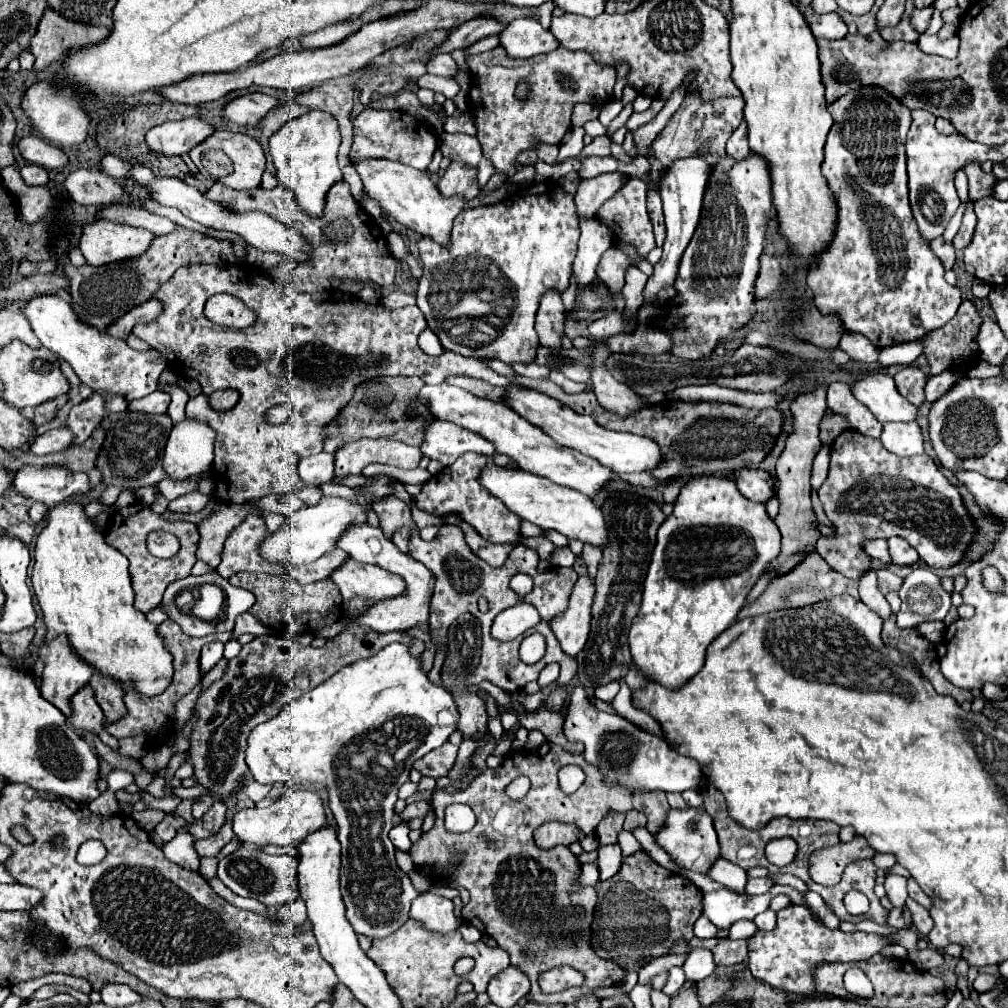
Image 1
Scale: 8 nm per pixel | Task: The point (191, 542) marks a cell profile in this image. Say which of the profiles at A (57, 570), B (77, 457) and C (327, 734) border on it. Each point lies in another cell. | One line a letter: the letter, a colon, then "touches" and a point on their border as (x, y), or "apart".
A: touches (128, 571)
B: apart
C: apart

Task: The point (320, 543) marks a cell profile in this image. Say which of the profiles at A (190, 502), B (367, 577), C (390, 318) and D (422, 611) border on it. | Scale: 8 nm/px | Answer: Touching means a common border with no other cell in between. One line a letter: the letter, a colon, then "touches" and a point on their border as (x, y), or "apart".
A: apart
B: apart
C: touches (316, 503)
D: touches (347, 529)

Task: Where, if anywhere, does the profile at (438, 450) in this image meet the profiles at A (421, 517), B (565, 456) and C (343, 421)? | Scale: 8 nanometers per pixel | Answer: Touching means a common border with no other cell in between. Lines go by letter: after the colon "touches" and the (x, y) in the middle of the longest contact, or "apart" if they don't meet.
A: apart
B: touches (468, 430)
C: touches (422, 430)

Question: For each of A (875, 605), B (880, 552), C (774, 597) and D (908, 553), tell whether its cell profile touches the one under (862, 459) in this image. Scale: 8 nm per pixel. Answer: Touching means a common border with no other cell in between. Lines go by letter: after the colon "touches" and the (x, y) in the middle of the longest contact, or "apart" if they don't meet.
A: touches (865, 573)
B: touches (871, 539)
C: touches (834, 569)
D: touches (909, 543)

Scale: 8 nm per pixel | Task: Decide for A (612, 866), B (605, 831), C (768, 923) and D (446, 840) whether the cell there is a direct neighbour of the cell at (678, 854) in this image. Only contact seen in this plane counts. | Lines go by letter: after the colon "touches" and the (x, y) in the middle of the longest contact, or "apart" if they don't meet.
A: apart
B: apart
C: apart
D: touches (665, 821)

